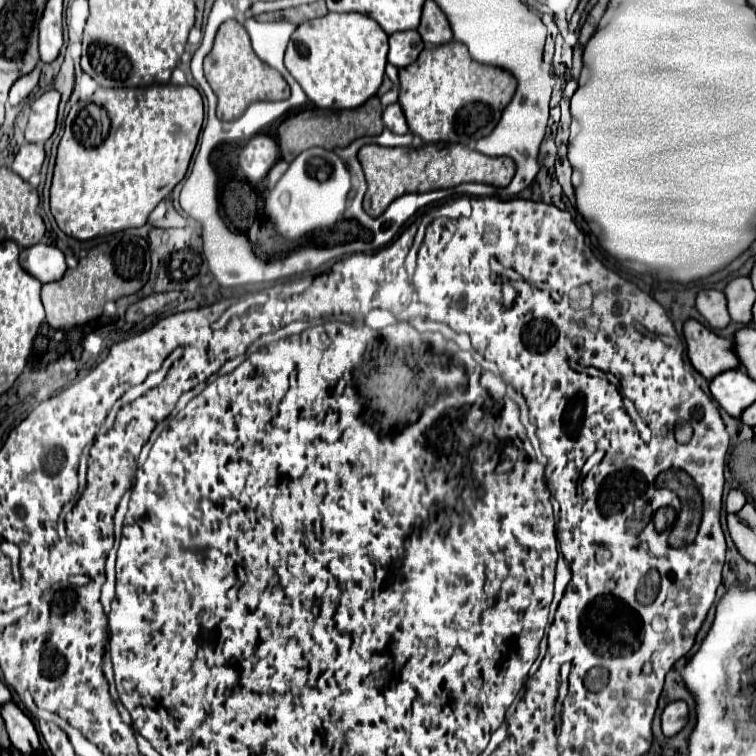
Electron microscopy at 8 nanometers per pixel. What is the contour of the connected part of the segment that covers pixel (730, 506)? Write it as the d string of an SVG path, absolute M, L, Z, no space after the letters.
M730 490L726 498L726 510L728 512L738 512L746 504L746 496L740 490Z

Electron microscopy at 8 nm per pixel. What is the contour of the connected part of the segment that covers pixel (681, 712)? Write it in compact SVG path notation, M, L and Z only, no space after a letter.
M672 702L662 712L662 734L674 736L686 726L686 722L688 722L686 702Z

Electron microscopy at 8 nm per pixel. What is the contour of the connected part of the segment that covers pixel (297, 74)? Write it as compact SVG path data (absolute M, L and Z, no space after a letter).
M328 12L296 28L290 38L284 64L302 90L318 108L358 108L374 96L382 84L388 64L388 34L370 18L358 12Z

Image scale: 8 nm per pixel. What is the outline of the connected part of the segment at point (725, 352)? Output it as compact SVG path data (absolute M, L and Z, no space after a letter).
M688 320L684 324L684 336L692 366L708 380L712 380L720 372L740 366L738 356L734 354L734 340L716 336L696 320Z

